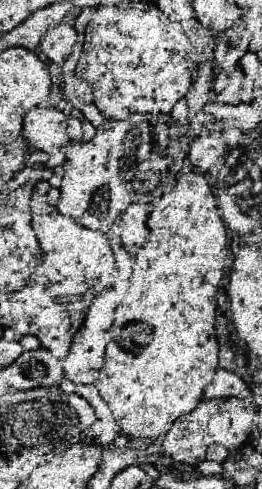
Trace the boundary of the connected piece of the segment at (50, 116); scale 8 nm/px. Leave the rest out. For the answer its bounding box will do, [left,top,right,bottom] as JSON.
[22,107,66,157]

